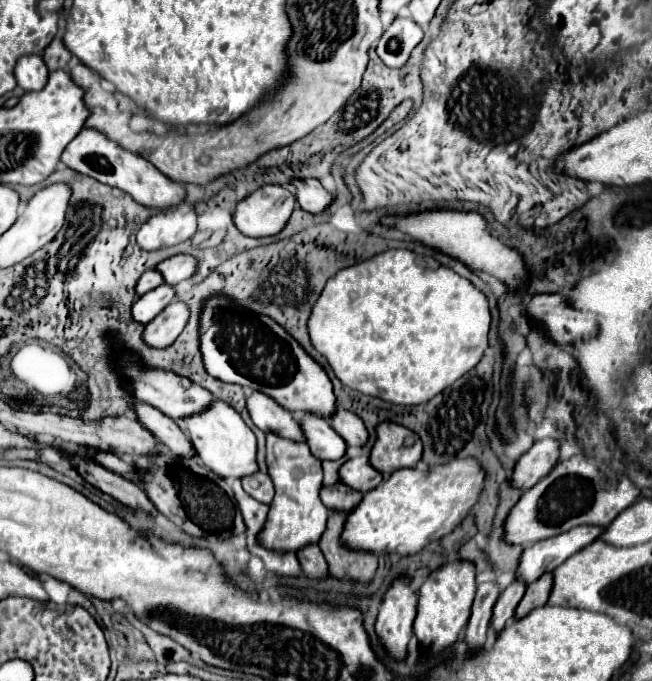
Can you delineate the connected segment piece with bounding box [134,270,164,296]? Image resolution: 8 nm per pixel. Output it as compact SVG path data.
M148 270L148 272L144 272L144 274L138 278L138 284L136 284L134 292L136 292L136 296L142 296L142 294L150 292L152 288L160 286L160 282L164 282L162 276L160 276L160 272L156 272L156 270Z

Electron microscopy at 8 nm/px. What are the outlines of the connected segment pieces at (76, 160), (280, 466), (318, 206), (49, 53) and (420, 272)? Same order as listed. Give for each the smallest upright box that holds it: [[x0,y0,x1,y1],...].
[[62,128,184,208],[260,432,328,552],[292,178,332,214],[42,36,72,70],[308,250,490,404]]

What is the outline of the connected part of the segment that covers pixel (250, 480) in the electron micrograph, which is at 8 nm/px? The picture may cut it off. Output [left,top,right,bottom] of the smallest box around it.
[242,472,268,504]

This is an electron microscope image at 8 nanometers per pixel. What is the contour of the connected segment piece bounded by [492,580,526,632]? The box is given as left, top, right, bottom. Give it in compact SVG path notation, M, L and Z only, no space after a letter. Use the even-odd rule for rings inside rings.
M512 580L510 586L500 594L494 606L494 616L492 616L492 626L496 632L500 632L510 618L514 618L514 610L522 600L524 590L526 590L526 584L522 580Z

